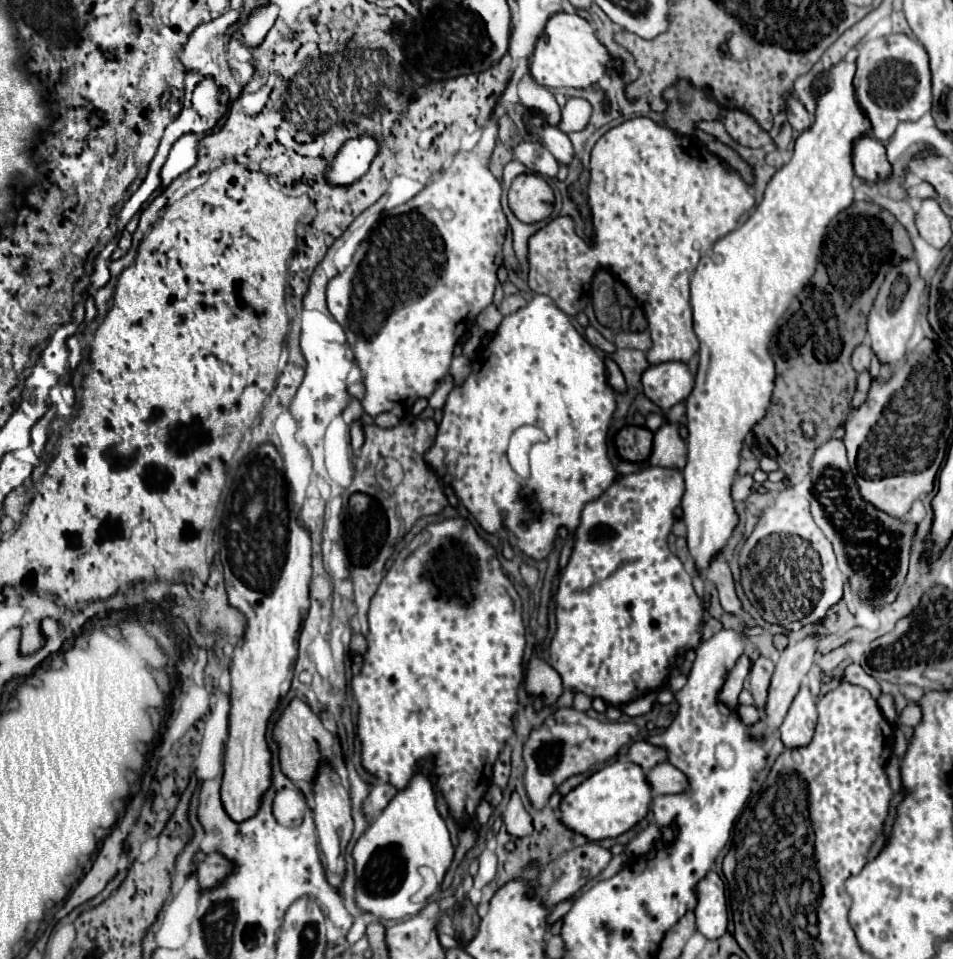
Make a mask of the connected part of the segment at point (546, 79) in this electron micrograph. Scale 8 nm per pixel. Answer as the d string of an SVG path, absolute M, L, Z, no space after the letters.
M552 13L544 25L544 31L540 39L536 41L534 53L530 57L530 73L536 83L548 87L548 89L588 89L596 85L604 73L614 71L616 75L622 75L622 61L608 53L608 49L596 39L594 27L582 19L580 15L570 13Z

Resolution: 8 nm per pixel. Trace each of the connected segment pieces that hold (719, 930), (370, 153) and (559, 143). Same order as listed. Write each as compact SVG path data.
M710 871L696 887L698 891L698 905L696 913L696 927L706 939L718 939L726 933L728 925L728 911L726 911L726 895L722 879Z
M368 135L346 141L346 145L330 163L330 169L326 173L328 181L332 185L350 185L358 181L358 177L362 177L362 173L366 173L366 169L370 167L370 161L374 159L376 151L378 145Z
M546 125L542 129L542 139L548 147L548 151L556 157L556 161L560 165L566 165L570 167L572 165L572 159L574 159L574 147L568 139L566 133L562 133L558 127L552 127L552 125Z

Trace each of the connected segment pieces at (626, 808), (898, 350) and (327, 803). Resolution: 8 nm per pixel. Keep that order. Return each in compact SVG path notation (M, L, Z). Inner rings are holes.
M624 759L602 767L584 783L580 783L574 791L564 795L560 803L560 813L568 829L588 837L590 841L614 839L630 831L636 823L640 823L648 815L652 799L654 799L652 787L646 779L644 769Z
M914 259L902 261L902 265L890 269L890 273L886 275L886 279L878 291L878 297L874 301L874 307L868 315L870 347L882 365L896 365L904 359L906 343L914 331L922 291L924 291L924 281L920 279Z
M322 769L322 777L318 777L318 781L314 781L314 821L316 821L316 829L318 829L318 837L320 837L320 847L324 851L326 863L328 863L328 873L338 873L338 875L346 875L346 847L348 841L352 837L352 813L350 813L350 797L348 791L342 787L336 771L330 773L330 769Z

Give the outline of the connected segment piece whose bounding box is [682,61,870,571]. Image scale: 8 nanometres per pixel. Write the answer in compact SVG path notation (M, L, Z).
M840 61L826 77L822 75L816 79L818 87L822 87L822 83L830 83L830 89L818 99L814 125L800 133L790 163L774 173L762 203L750 219L714 243L714 247L700 259L690 281L690 307L694 315L694 331L700 341L700 365L696 373L696 387L686 401L688 461L682 471L686 481L682 511L688 529L688 551L694 559L696 571L710 567L710 563L724 551L738 525L738 515L732 501L732 483L738 475L744 439L754 425L764 419L774 391L776 367L770 355L772 335L792 299L812 279L828 223L854 199L852 145L858 137L870 133L870 121L866 121L862 107L854 99L854 71L854 63Z

